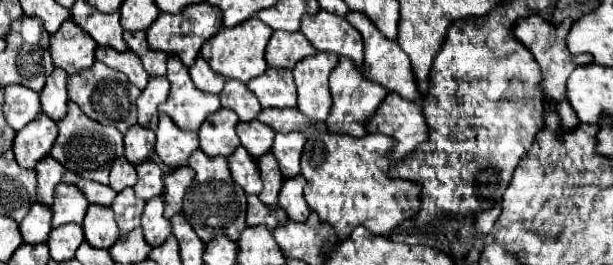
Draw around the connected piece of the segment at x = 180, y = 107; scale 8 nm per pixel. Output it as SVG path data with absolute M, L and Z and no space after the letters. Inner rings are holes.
M178 56L168 58L168 74L170 96L162 104L162 112L168 114L178 128L186 132L198 132L202 122L220 110L220 98L216 94L200 92L188 74L188 68L178 60Z

